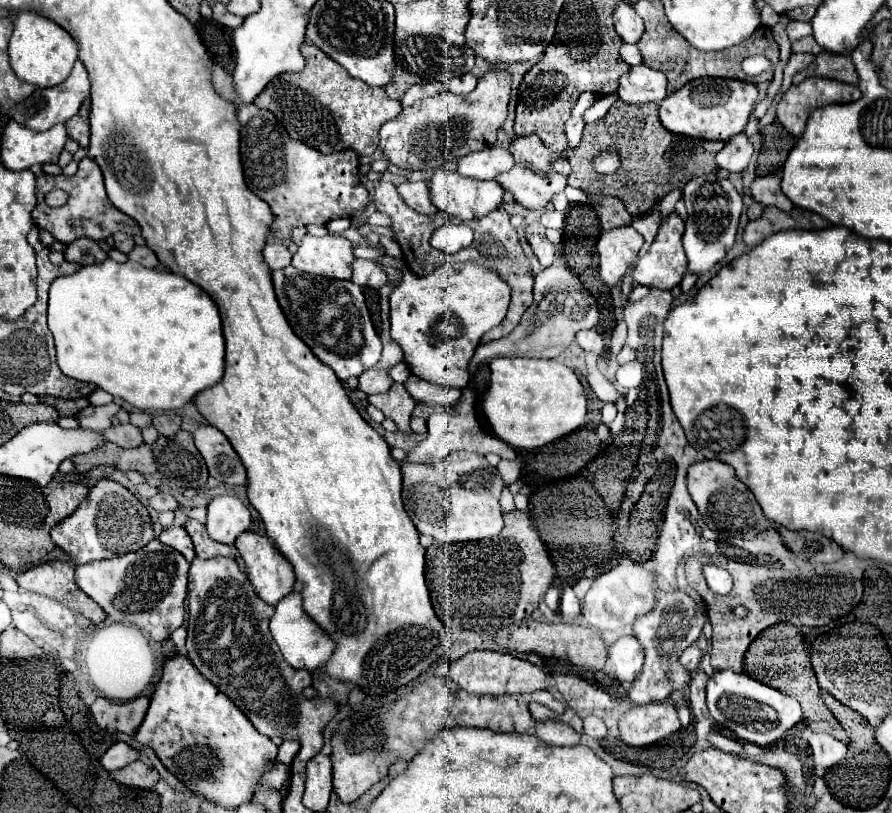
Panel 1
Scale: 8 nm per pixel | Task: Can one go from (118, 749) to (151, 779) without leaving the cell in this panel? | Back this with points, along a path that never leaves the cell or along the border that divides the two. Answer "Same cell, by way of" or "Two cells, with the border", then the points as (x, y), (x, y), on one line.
Two cells, with the border (111, 774), (114, 771), (119, 771), (120, 769), (123, 769), (124, 767), (130, 765), (130, 763), (139, 760)

